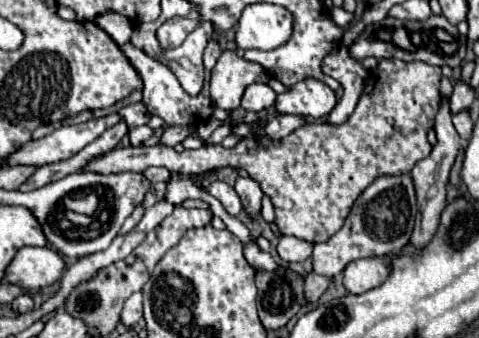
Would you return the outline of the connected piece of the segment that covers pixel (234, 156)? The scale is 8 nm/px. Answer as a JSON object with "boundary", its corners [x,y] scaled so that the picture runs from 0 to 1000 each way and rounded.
{"boundary":[[[806,172],[772,213],[743,325],[710,373],[651,361],[614,385],[593,414],[534,414],[534,391],[555,367],[555,355],[534,355],[526,391],[501,408],[480,444],[463,432],[422,432],[413,444],[367,450],[342,426],[317,438],[246,432],[192,467],[171,509],[301,509],[313,491],[342,491],[355,509],[418,515],[476,491],[509,497],[543,544],[547,568],[568,586],[576,621],[572,663],[585,692],[618,698],[651,722],[676,716],[718,669],[735,604],[785,521],[852,515],[868,479],[898,456],[902,432],[889,414],[889,391],[914,331],[919,231],[919,195]]]}

